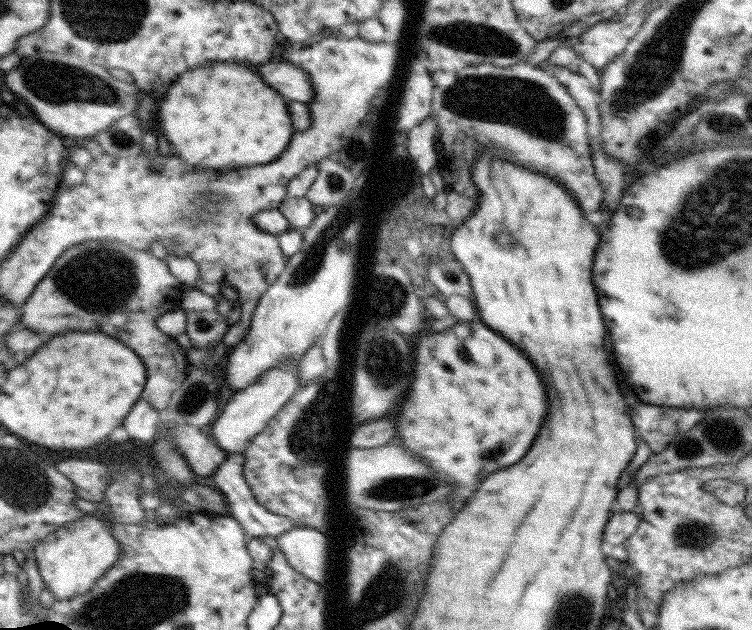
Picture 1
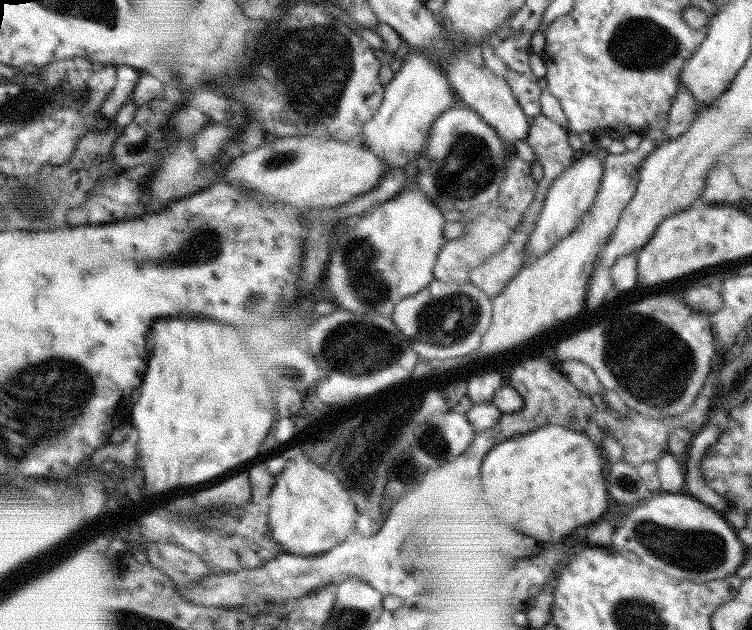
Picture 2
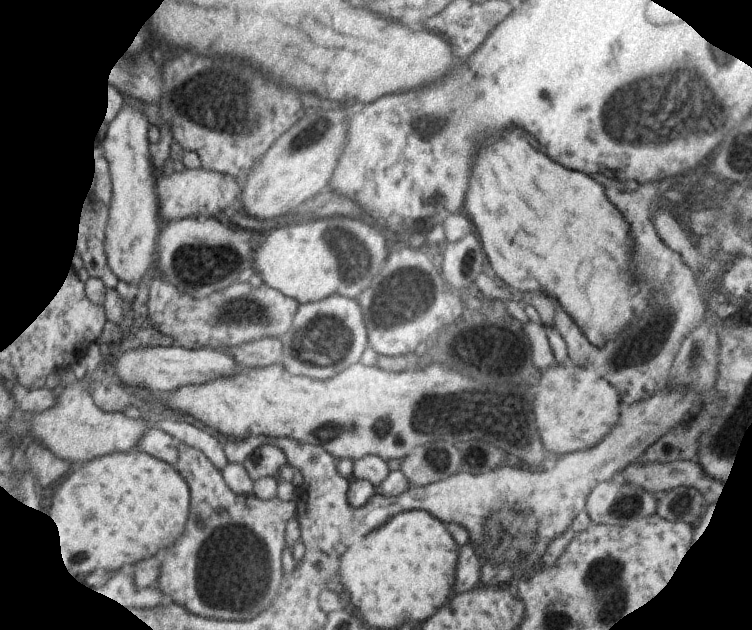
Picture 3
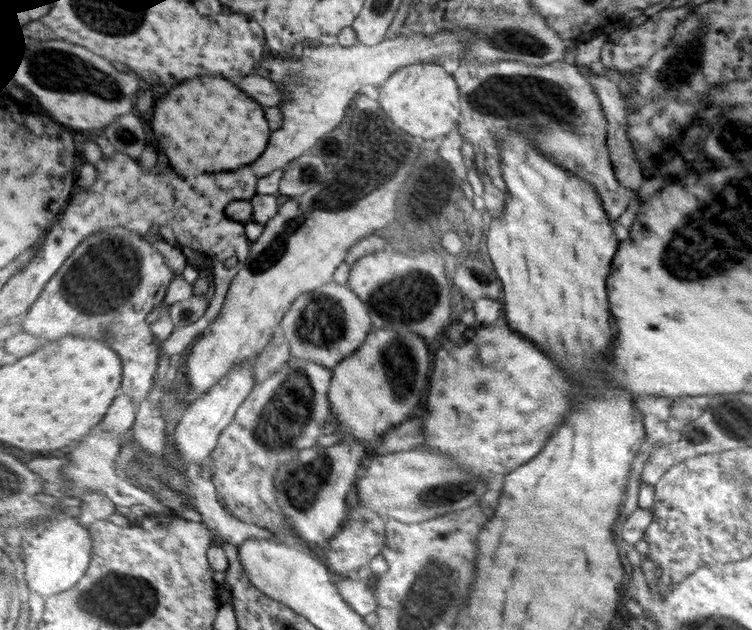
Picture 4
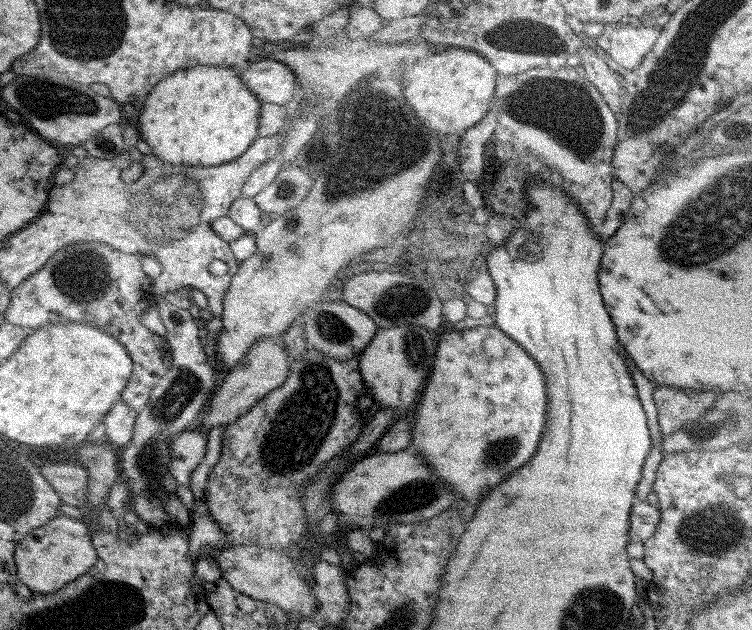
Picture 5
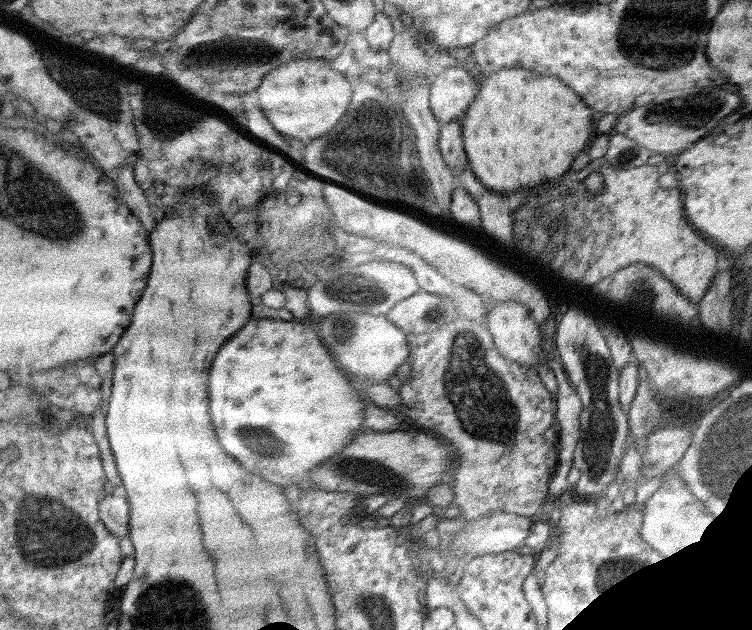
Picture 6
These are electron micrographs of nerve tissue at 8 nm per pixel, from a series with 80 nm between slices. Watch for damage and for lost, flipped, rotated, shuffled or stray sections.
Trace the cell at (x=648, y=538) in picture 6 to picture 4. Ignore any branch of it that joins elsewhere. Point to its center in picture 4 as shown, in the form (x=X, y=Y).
(x=56, y=553)

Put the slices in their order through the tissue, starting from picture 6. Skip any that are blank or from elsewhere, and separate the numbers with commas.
6, 5, 1, 4, 3, 2

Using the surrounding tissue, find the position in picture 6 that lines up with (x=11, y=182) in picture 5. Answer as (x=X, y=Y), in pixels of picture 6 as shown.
(x=722, y=186)

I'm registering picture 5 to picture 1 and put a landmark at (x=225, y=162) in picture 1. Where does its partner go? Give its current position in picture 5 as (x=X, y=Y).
(x=187, y=167)

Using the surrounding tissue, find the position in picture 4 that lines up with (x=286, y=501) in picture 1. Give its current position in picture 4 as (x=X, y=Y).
(x=244, y=506)

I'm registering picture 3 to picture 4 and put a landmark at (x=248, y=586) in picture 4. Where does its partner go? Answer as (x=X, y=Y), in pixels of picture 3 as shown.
(x=93, y=250)

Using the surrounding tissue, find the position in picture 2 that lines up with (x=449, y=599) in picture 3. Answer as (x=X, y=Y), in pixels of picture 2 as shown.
(x=533, y=547)

